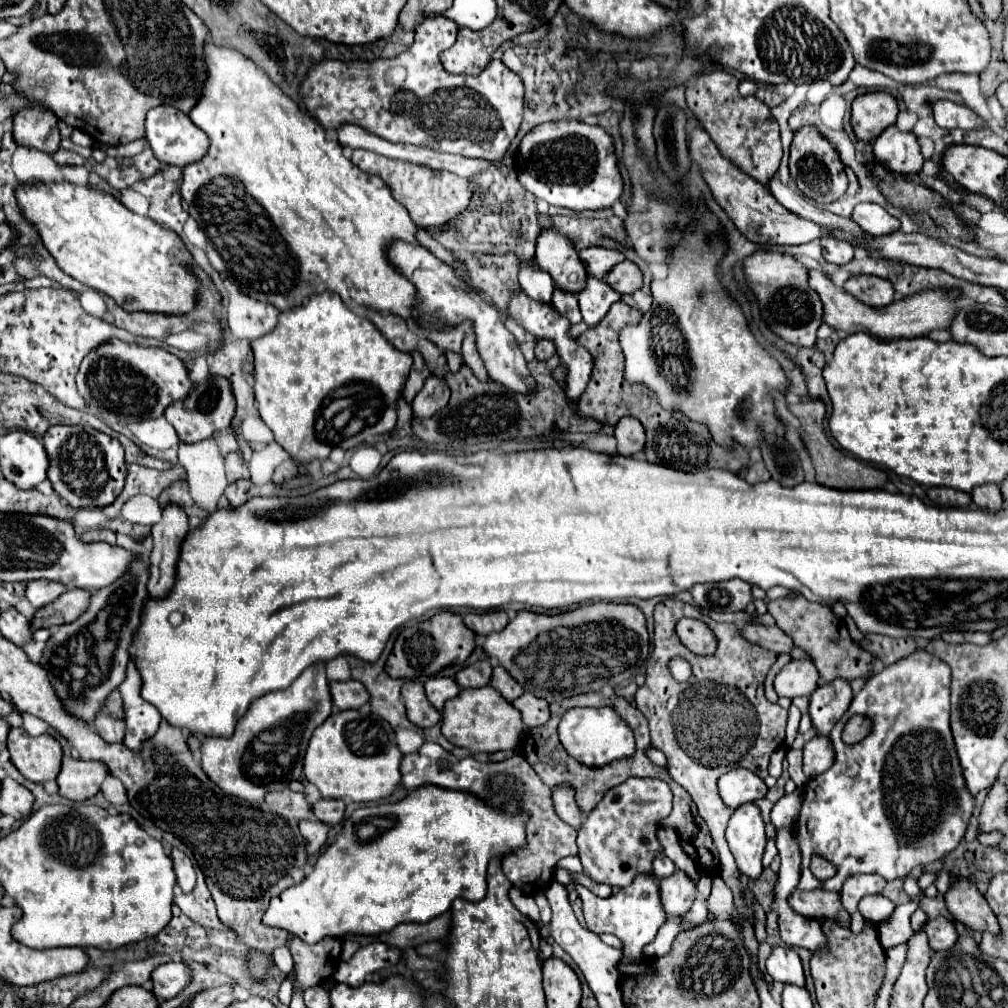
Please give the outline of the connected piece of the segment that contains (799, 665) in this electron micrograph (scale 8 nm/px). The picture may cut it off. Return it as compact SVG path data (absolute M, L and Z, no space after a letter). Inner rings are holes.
M798 659L784 665L784 669L774 679L774 691L778 697L810 697L818 687L820 675L810 659Z

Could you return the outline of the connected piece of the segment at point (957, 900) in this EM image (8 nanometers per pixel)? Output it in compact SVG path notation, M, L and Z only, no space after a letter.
M958 879L944 897L952 917L962 925L966 925L968 929L974 929L978 933L990 931L992 935L1000 931L996 915L992 915L992 909L988 907L986 899L968 879Z

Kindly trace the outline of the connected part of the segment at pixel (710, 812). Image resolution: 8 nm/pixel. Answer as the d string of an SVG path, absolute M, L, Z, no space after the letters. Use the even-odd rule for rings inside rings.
M664 599L654 611L654 651L646 665L646 683L636 691L636 707L648 719L652 747L664 751L672 779L690 793L700 817L706 821L720 855L720 875L732 889L736 911L750 925L752 907L746 907L744 903L744 883L724 837L732 809L720 799L716 783L720 775L738 767L746 767L758 777L766 777L772 751L784 745L788 711L780 705L774 707L776 703L770 703L764 697L764 677L774 665L776 657L776 653L742 639L736 625L716 623L688 603ZM682 617L700 619L712 629L718 639L718 649L714 655L696 655L680 643L674 625ZM676 657L692 665L692 675L688 681L676 681L672 677L668 663Z

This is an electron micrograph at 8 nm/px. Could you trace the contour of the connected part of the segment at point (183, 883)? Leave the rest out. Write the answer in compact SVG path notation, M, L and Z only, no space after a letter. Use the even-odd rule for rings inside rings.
M172 849L172 861L174 861L174 871L176 871L176 881L182 887L182 891L184 893L194 891L196 873L194 873L194 867L192 867L190 859L180 849Z

